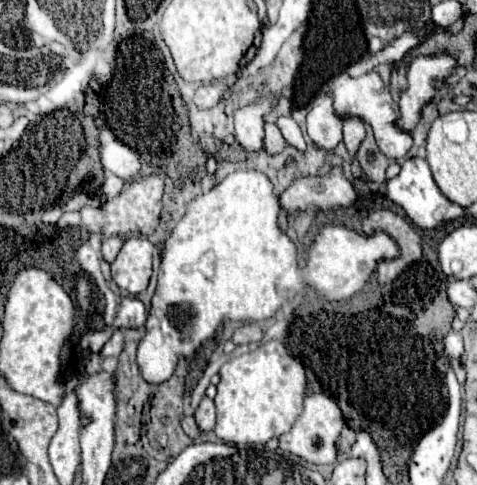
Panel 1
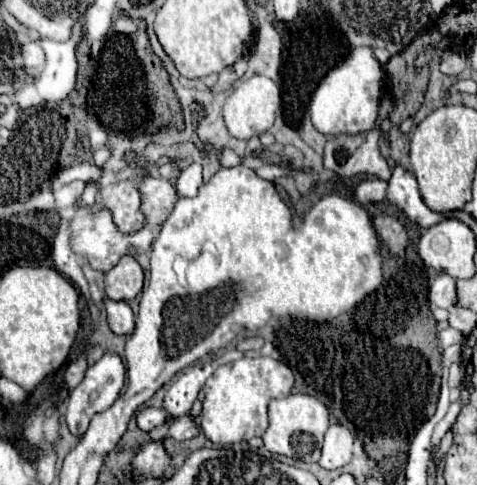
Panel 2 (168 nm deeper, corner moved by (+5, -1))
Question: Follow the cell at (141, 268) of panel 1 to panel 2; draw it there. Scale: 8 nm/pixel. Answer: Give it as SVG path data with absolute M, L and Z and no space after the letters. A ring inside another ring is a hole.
M133 255L121 257L121 261L105 275L105 293L113 301L129 301L143 287L143 269Z

